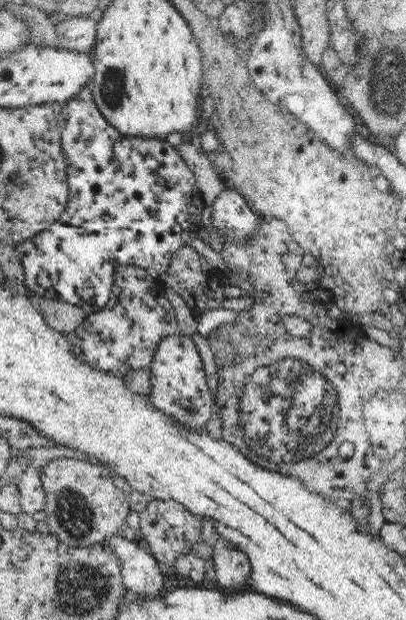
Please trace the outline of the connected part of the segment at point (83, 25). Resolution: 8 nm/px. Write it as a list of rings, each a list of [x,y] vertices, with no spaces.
[[[63,17],[56,26],[58,41],[67,50],[92,55],[97,43],[97,21],[91,17]]]

